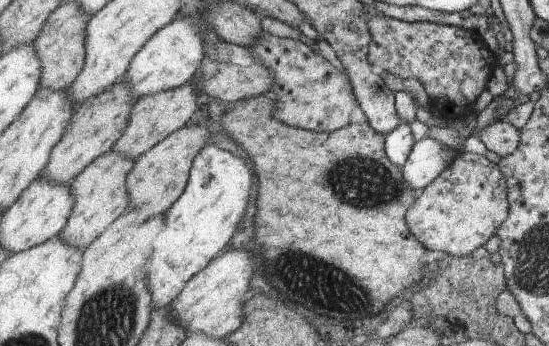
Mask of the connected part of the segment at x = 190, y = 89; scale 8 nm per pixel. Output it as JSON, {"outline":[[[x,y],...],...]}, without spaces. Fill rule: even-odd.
{"outline":[[[193,80],[180,88],[172,88],[172,90],[164,90],[164,92],[140,98],[130,114],[128,128],[112,150],[136,160],[141,154],[147,153],[156,144],[166,140],[168,136],[189,125],[194,112],[198,109],[196,89],[198,90],[197,81]]]}

